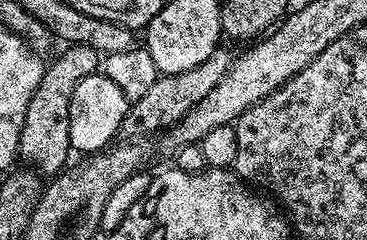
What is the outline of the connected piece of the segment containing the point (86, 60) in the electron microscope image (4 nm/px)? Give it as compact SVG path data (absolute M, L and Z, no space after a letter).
M71 44L61 49L62 52L53 61L50 59L46 63L43 78L39 78L39 86L35 86L17 147L20 159L26 160L24 163L30 169L45 178L56 176L70 163L71 94L75 94L75 86L79 86L83 78L94 75L99 68L99 53L91 46Z

